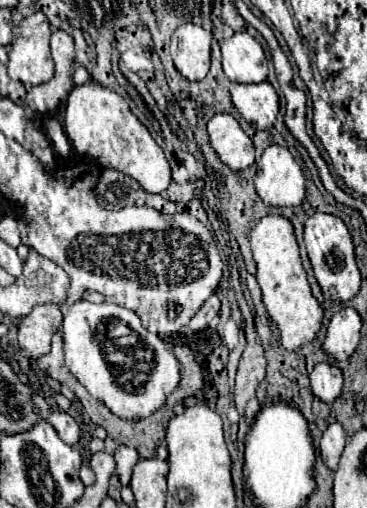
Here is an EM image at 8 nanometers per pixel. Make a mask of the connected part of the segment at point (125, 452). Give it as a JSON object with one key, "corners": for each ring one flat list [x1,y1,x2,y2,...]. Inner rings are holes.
{"corners":[[120,445,114,453,114,459,116,459,116,475,120,477,120,483,122,487,126,487,130,483,130,477,132,477,132,469,134,465,138,463,138,451,134,447,128,447,128,445]]}

